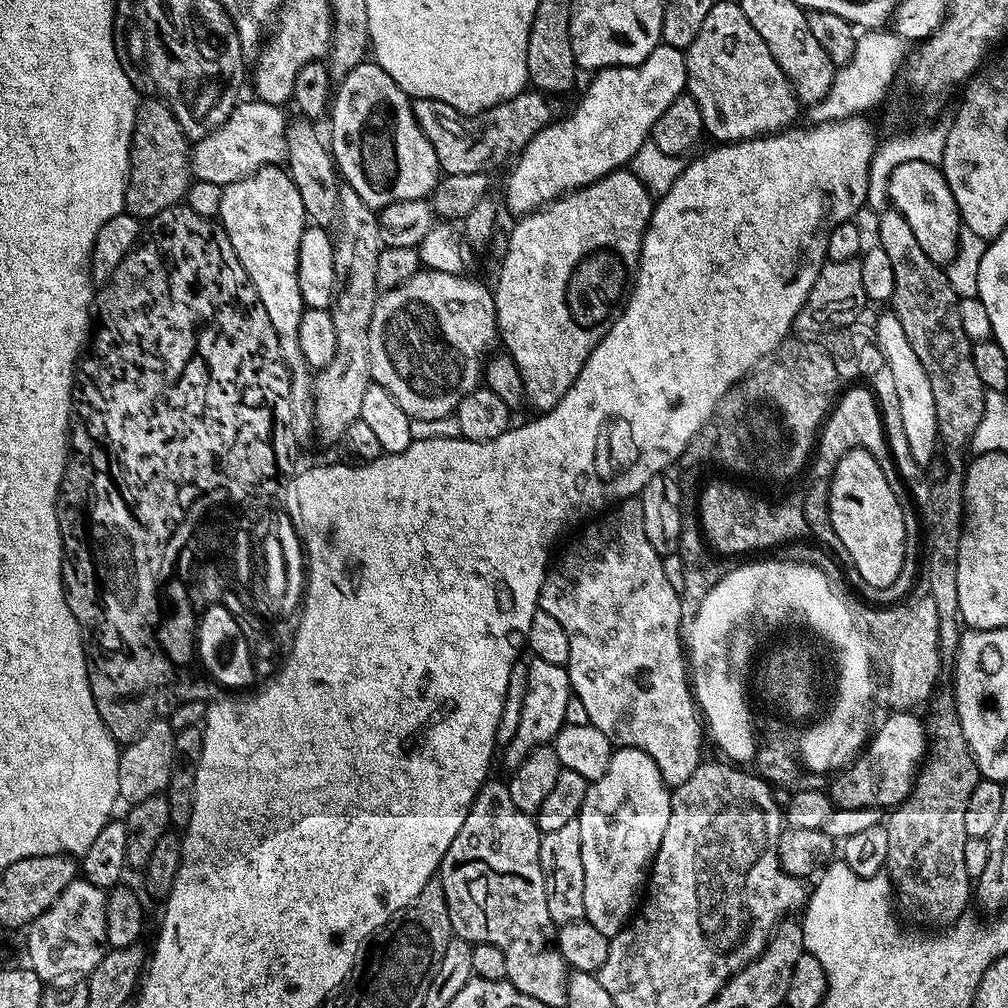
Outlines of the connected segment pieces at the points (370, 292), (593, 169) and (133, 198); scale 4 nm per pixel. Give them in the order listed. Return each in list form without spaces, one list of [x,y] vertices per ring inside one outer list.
[[[340,189],[340,205],[334,221],[334,274],[336,295],[331,306],[338,350],[334,360],[315,373],[312,380],[312,423],[314,436],[324,444],[339,445],[350,422],[360,419],[362,398],[372,383],[370,370],[370,318],[378,299],[376,273],[382,247],[377,213],[354,190]]]
[[[658,46],[640,64],[599,69],[576,109],[565,120],[547,124],[515,157],[516,165],[504,188],[504,200],[513,217],[528,216],[577,188],[631,165],[634,154],[649,143],[654,122],[687,89],[684,54],[683,48]]]
[[[144,98],[137,103],[134,130],[132,131],[132,149],[128,155],[128,184],[124,188],[124,207],[131,216],[148,222],[168,207],[181,203],[188,195],[188,186],[194,177],[189,164],[190,141],[184,135],[178,118],[174,118],[172,108],[163,100]]]

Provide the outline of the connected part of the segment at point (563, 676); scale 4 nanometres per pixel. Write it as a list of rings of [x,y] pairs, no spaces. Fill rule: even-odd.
[[[533,659],[528,665],[526,698],[522,702],[522,718],[518,718],[518,734],[503,749],[505,769],[517,768],[535,748],[551,745],[564,727],[566,702],[572,695],[572,683],[565,666],[554,666],[554,662]]]

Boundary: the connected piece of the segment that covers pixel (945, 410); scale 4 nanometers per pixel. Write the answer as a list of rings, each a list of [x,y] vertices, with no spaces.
[[[895,210],[881,211],[880,225],[876,228],[878,246],[886,250],[894,270],[894,294],[890,301],[891,311],[895,312],[898,322],[902,322],[902,330],[906,330],[906,338],[910,338],[910,346],[914,346],[914,354],[918,354],[918,362],[930,377],[930,387],[934,389],[936,399],[936,413],[938,414],[938,430],[940,431],[940,444],[948,452],[948,464],[952,469],[945,480],[931,485],[928,501],[922,505],[922,560],[928,563],[928,588],[927,595],[934,598],[934,606],[938,606],[938,638],[940,650],[945,657],[952,658],[960,647],[962,635],[962,621],[958,610],[958,574],[956,573],[956,559],[958,558],[958,542],[960,531],[964,529],[964,473],[966,471],[966,458],[960,451],[967,449],[972,443],[972,435],[982,419],[985,389],[982,378],[974,371],[974,358],[972,357],[973,341],[968,339],[966,330],[962,330],[960,305],[954,289],[948,281],[947,271],[941,265],[930,262],[926,254],[922,254],[922,246],[918,246],[918,238],[914,238],[914,230],[902,218],[902,214]]]

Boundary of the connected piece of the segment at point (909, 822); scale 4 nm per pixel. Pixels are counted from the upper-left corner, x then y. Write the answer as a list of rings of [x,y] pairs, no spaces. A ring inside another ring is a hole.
[[[951,707],[940,708],[929,720],[926,720],[926,732],[930,740],[930,751],[912,781],[910,794],[897,804],[886,816],[886,827],[890,838],[890,850],[886,875],[892,881],[897,897],[905,896],[920,911],[920,916],[928,926],[947,926],[965,915],[964,908],[970,904],[974,892],[973,881],[966,874],[964,852],[968,835],[966,834],[966,802],[974,794],[974,786],[982,777],[976,759],[968,748],[962,734],[962,726]]]

